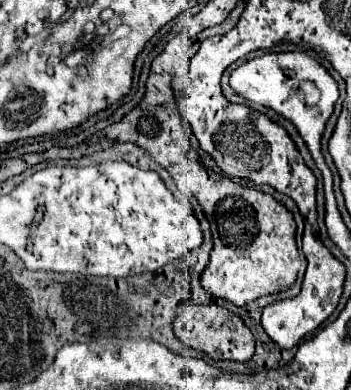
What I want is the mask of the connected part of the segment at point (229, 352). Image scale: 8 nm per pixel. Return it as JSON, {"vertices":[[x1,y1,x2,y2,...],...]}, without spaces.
{"vertices":[[188,305,184,313,180,313,172,323,174,335,188,345,190,349,202,351,214,361,228,359,228,361,248,361,254,355,254,335,244,325,244,321,234,315,232,311,218,307,218,305]]}

